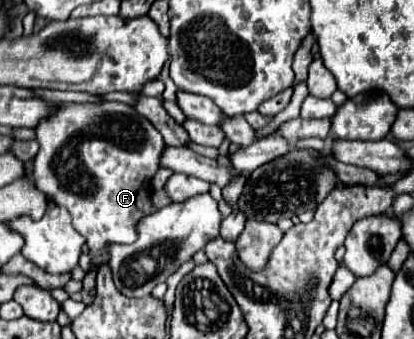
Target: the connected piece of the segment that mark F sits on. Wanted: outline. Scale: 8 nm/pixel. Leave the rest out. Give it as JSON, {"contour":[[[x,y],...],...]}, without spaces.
{"contour":[[[61,102],[55,106],[59,106],[59,110],[55,110],[55,116],[51,114],[47,122],[39,122],[35,130],[41,148],[35,156],[33,178],[41,192],[53,198],[55,204],[69,210],[75,230],[87,238],[87,244],[91,248],[91,264],[99,266],[107,262],[105,246],[109,242],[135,242],[135,224],[143,216],[155,212],[149,202],[149,184],[159,168],[159,154],[163,152],[165,142],[163,136],[151,126],[151,122],[147,122],[147,118],[143,118],[135,112],[133,106],[123,102]]]}

